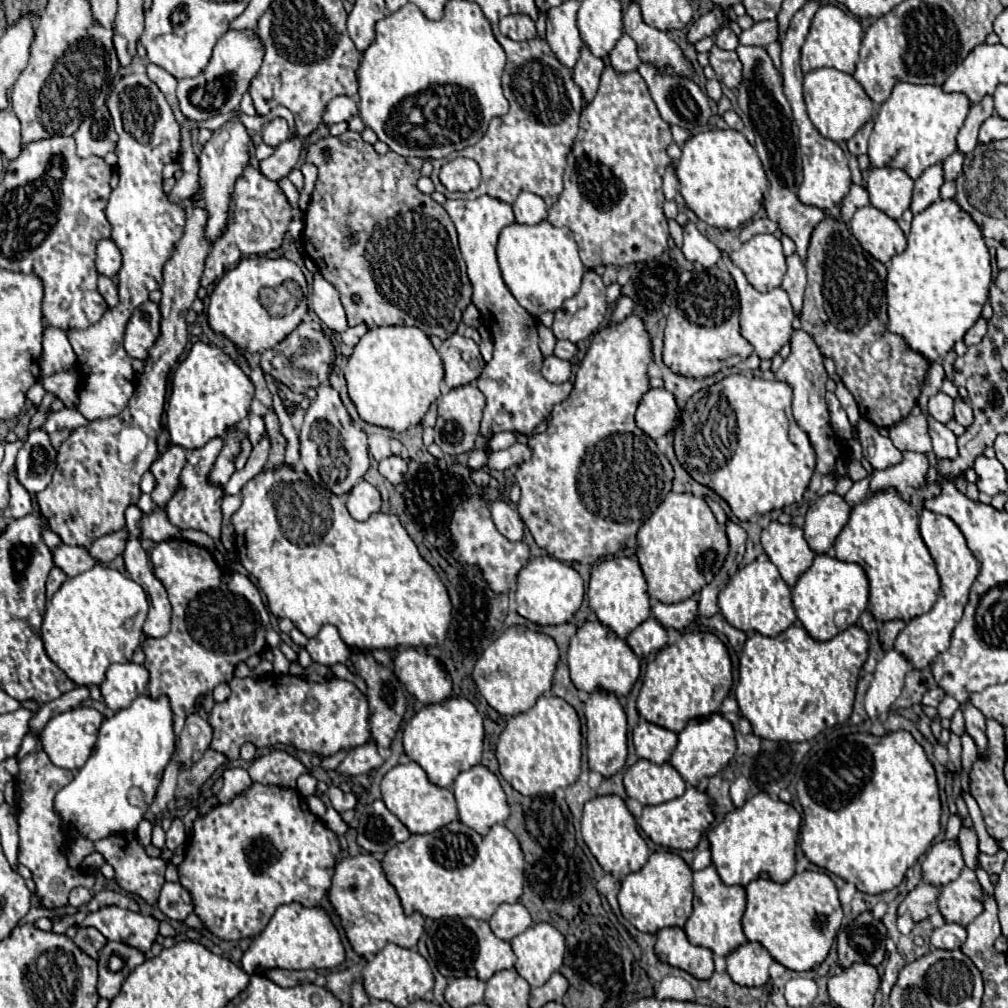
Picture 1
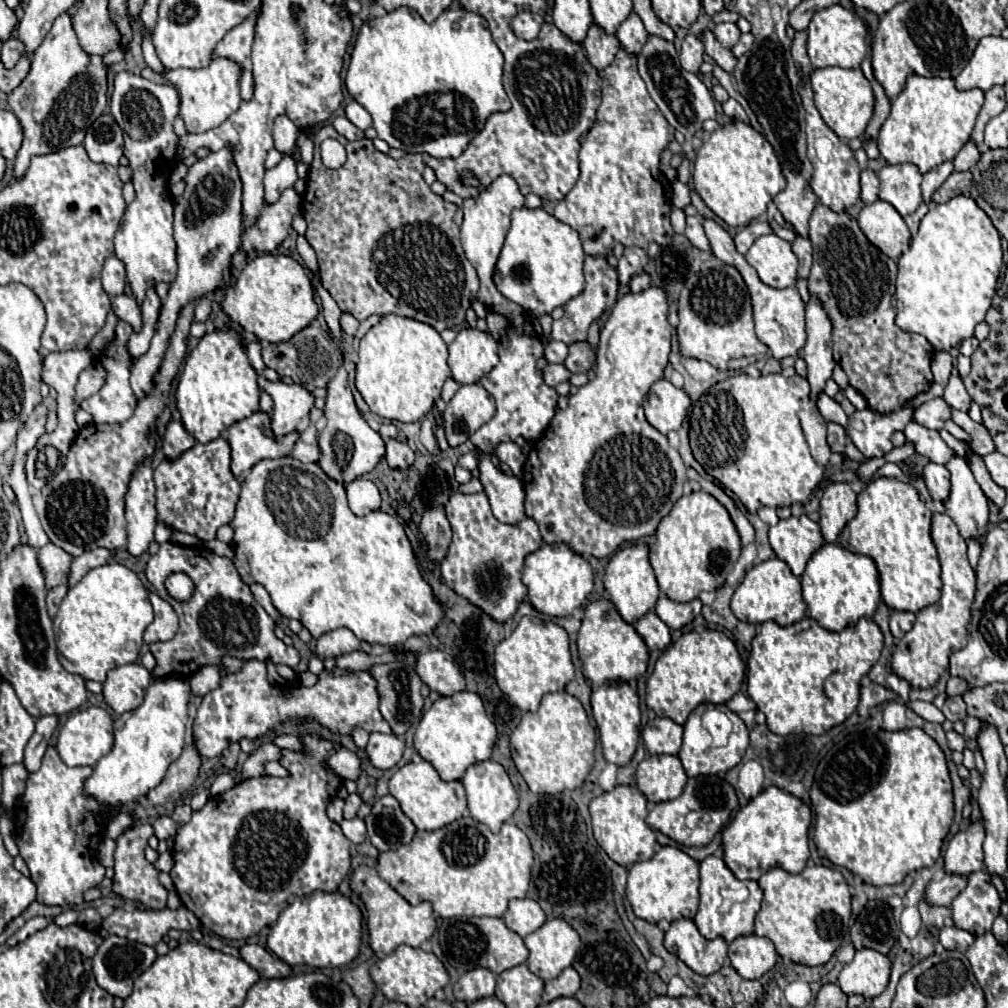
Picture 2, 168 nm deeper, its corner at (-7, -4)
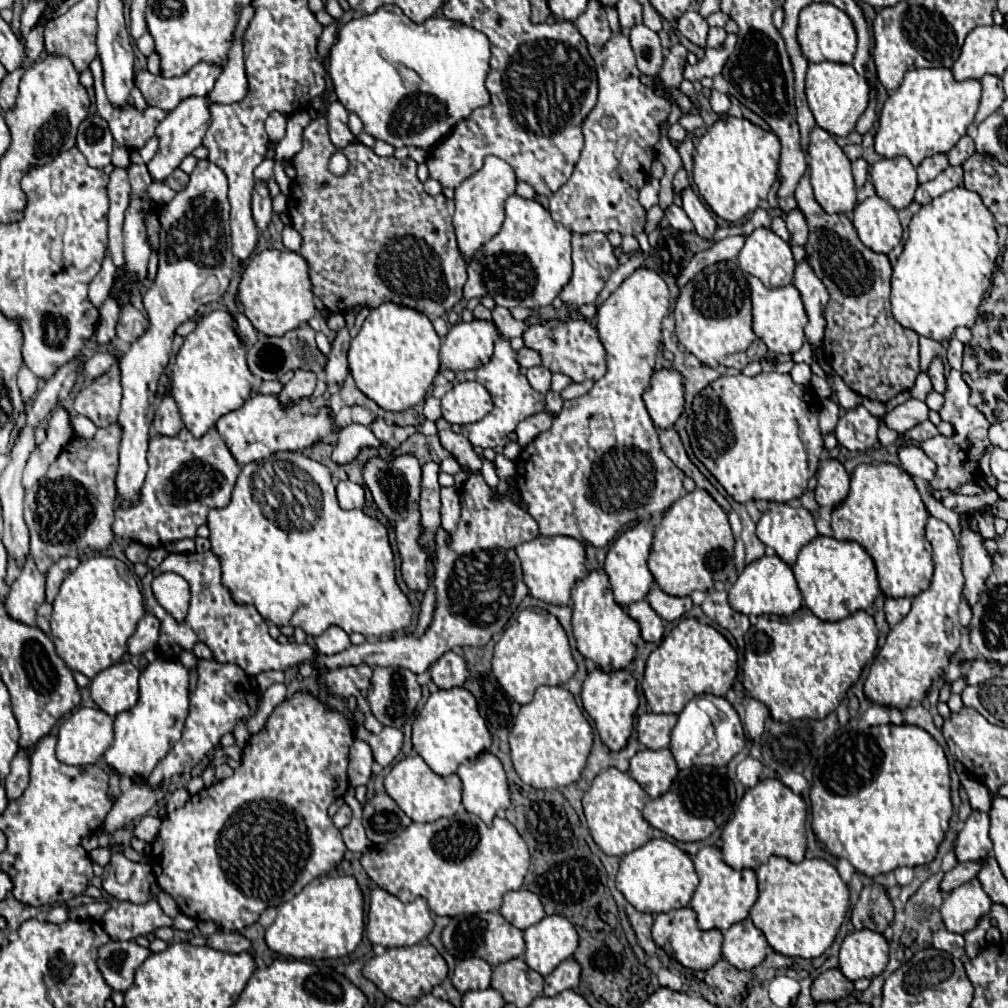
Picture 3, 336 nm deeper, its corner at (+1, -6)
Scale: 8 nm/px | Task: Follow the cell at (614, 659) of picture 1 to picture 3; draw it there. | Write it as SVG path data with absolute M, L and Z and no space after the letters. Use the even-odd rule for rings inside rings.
M592 572L578 580L572 588L572 634L578 652L594 662L602 672L616 672L630 666L636 654L636 644L640 640L638 624L628 616L626 608L614 602L608 576L604 572Z

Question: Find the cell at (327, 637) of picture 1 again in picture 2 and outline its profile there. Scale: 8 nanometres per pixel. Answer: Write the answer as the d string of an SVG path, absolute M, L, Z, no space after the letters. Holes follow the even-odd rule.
M338 628L338 630L326 632L318 638L318 644L316 644L318 656L322 660L328 656L348 654L350 650L358 650L358 648L360 648L360 640L348 628Z

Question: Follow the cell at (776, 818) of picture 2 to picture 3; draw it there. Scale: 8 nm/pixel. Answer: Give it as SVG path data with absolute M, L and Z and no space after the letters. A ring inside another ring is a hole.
M766 778L760 780L754 788L748 788L744 798L738 804L738 810L732 820L726 822L722 828L722 858L724 862L734 868L734 870L756 870L760 864L764 864L770 856L782 856L794 864L804 860L804 850L806 850L806 804L804 800L794 794L790 788L786 788L780 780Z

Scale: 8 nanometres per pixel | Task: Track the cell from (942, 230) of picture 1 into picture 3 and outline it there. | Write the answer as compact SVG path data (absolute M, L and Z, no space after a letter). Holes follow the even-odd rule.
M954 188L940 198L934 198L930 204L922 206L918 214L910 220L910 236L904 244L904 252L894 264L892 274L892 316L894 320L908 330L914 330L920 336L932 338L936 342L950 340L958 326L968 326L976 322L978 306L986 294L986 288L992 282L998 256L998 236L994 230L994 216L982 204L976 192L966 188Z

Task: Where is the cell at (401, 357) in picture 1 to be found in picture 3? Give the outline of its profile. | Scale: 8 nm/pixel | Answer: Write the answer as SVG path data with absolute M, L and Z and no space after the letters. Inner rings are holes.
M386 302L370 310L362 330L352 340L348 350L350 374L356 386L380 408L388 412L404 412L420 404L432 388L432 380L440 368L438 350L440 338L424 314Z

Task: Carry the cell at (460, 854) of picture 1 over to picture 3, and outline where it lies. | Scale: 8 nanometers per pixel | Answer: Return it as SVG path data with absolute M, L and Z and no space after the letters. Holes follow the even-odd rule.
M464 810L464 812L454 814L452 818L440 818L440 820L430 822L430 824L416 824L416 822L412 822L412 824L410 824L398 838L394 838L392 842L384 844L384 846L376 846L376 848L372 848L370 852L364 852L360 862L362 862L362 868L364 868L366 874L372 878L374 884L378 884L382 890L390 892L392 896L400 898L402 902L412 902L414 898L422 896L422 898L428 900L428 908L430 908L434 914L438 914L438 916L458 916L458 914L478 914L478 912L496 912L496 910L500 910L500 906L502 906L502 896L504 896L506 892L512 892L512 890L520 890L520 888L522 888L524 876L526 876L526 872L528 872L528 866L530 866L530 854L528 854L526 842L522 840L522 836L518 834L518 830L516 830L508 820L504 820L504 818L494 818L494 824L488 828L478 816L474 816L474 814L470 814L470 812Z

